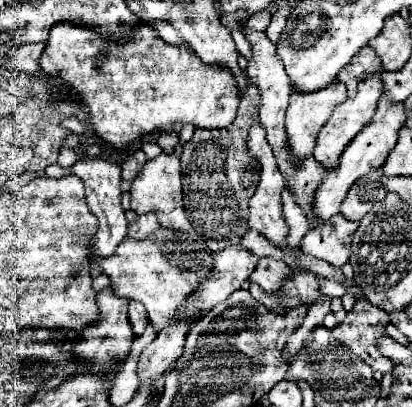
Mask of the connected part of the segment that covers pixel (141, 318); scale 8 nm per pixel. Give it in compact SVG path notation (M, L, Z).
M129 302L129 322L133 326L133 332L135 334L141 334L147 326L147 312L145 312L145 306L139 304L139 302Z

